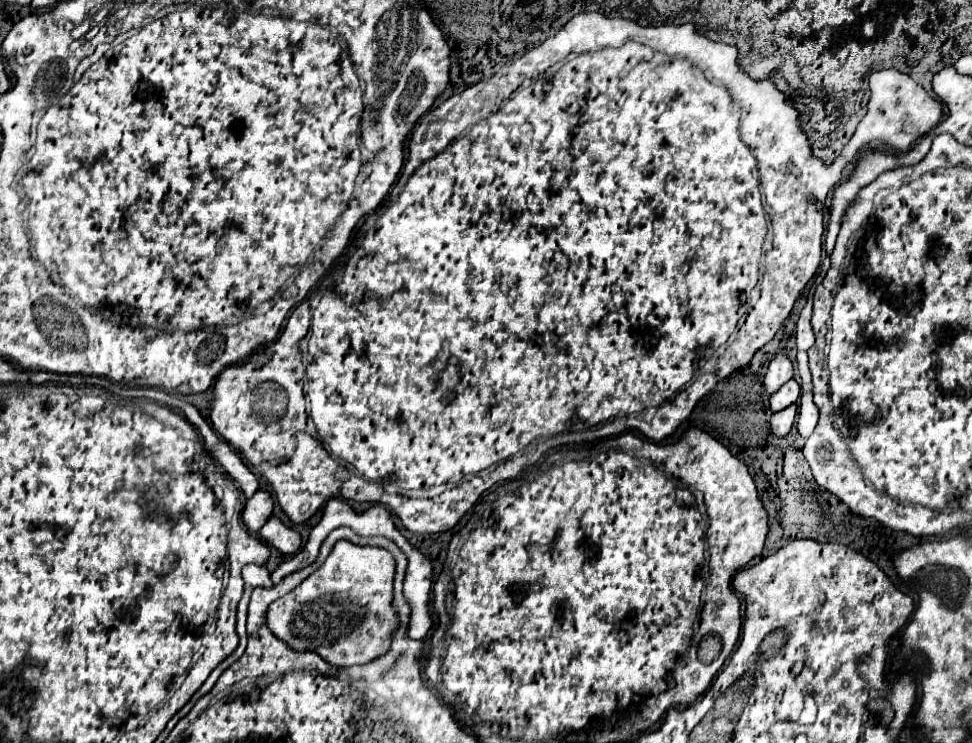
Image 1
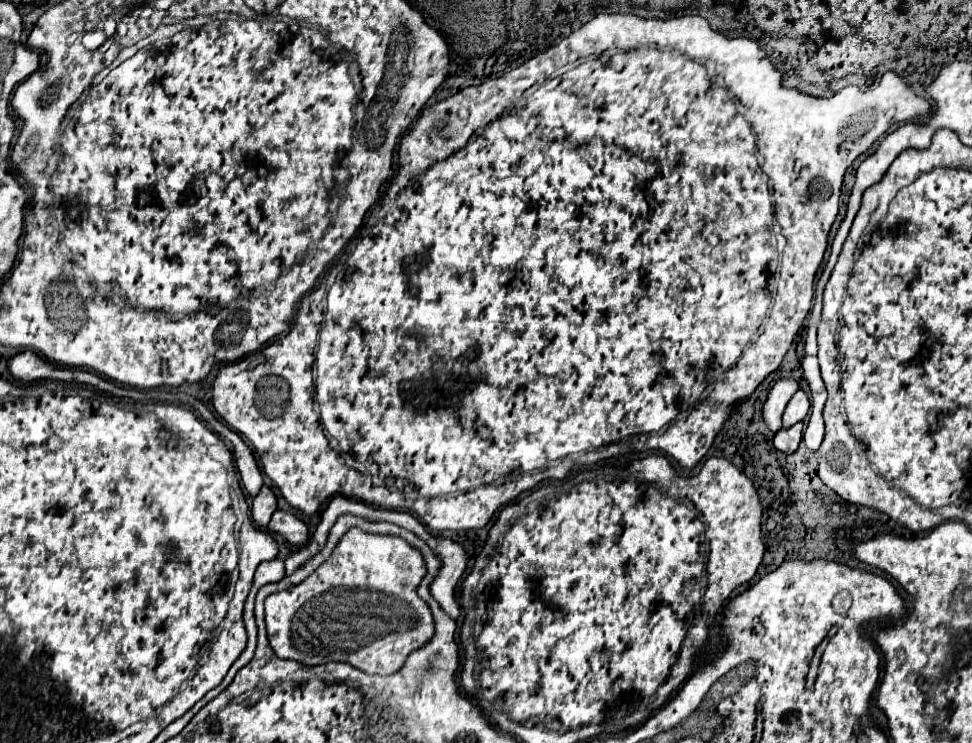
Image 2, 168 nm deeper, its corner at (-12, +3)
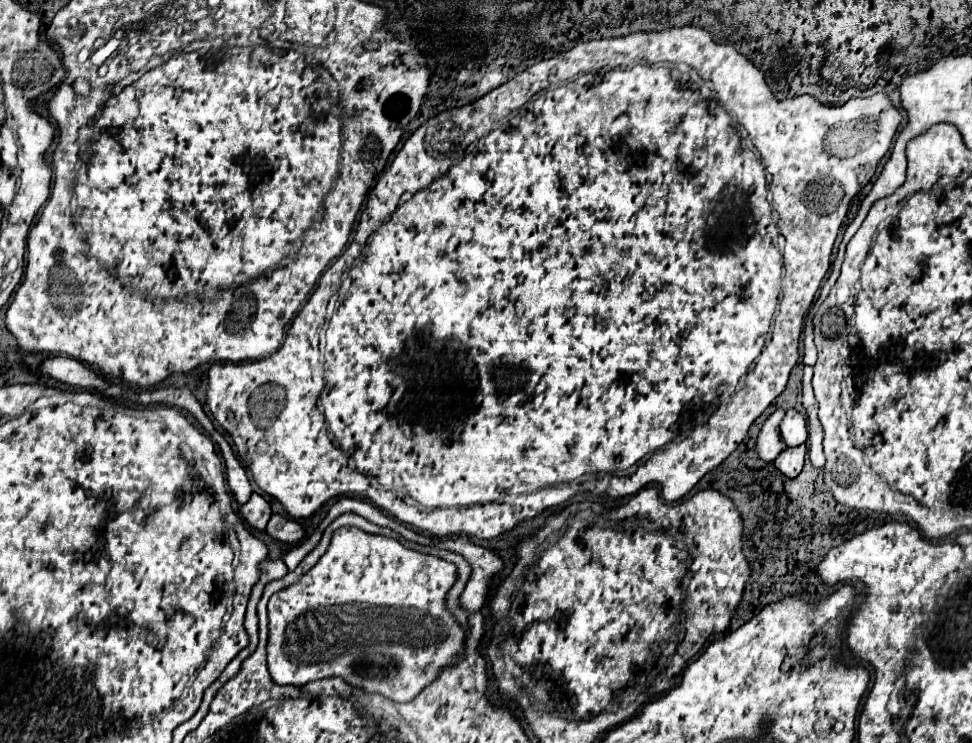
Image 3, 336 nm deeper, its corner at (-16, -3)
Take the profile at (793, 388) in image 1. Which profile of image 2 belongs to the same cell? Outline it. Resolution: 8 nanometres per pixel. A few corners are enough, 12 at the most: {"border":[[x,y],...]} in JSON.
{"border":[[798,390],[784,410],[784,428],[802,422],[810,410],[806,392]]}

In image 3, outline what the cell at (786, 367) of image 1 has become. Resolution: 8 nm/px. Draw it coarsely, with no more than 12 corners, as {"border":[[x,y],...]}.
{"border":[[786,408],[772,412],[758,434],[756,452],[766,462],[786,448],[780,420]]}

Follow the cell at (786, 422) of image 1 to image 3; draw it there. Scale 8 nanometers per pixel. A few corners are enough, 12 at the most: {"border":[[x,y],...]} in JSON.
{"border":[[806,446],[786,448],[774,466],[788,478],[796,478],[804,466]]}

